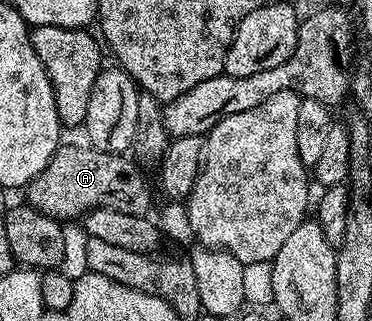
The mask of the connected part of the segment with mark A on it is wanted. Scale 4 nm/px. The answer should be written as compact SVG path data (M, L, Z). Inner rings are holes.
M61 144L50 159L46 171L42 171L26 187L27 204L52 217L55 221L69 223L83 219L95 209L113 209L126 215L149 216L152 201L148 198L148 185L140 169L127 156L119 153L103 153L91 147Z

